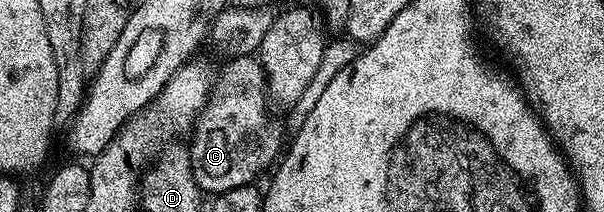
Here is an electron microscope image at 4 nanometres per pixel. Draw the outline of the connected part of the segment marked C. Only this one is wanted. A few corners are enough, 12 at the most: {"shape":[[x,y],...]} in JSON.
{"shape":[[236,55],[214,76],[189,142],[212,196],[280,158],[267,74]]}

